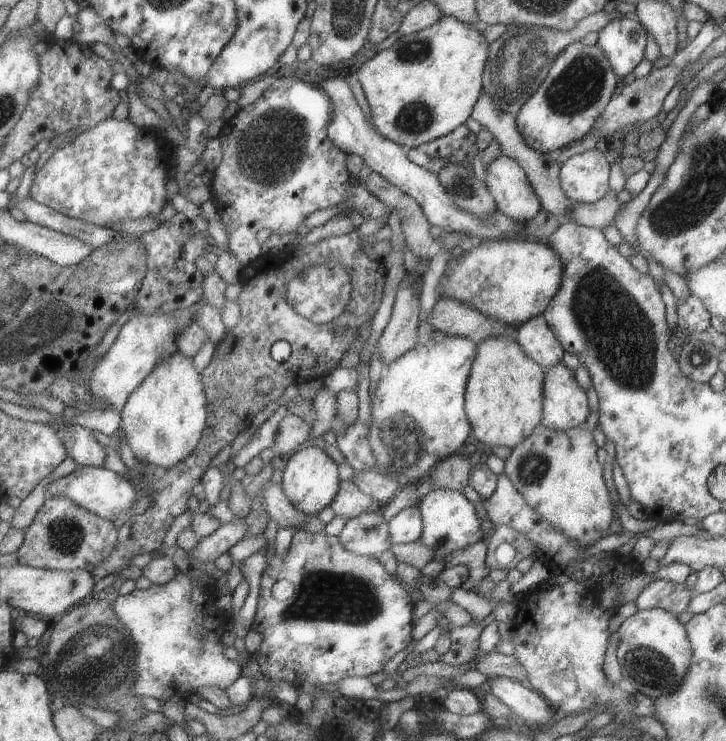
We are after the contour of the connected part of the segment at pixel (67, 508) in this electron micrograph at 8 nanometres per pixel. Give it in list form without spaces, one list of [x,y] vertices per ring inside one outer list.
[[[46,498],[39,507],[33,522],[24,530],[24,539],[16,550],[19,565],[27,565],[36,569],[53,569],[72,571],[75,569],[91,572],[95,565],[100,565],[111,554],[116,543],[117,531],[112,520],[97,516],[95,513],[77,506],[69,499]]]

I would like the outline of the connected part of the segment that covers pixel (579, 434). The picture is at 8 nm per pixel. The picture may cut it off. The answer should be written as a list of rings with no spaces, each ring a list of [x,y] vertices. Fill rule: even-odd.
[[[539,423],[529,436],[524,437],[511,449],[511,453],[504,460],[503,473],[528,506],[535,509],[552,529],[561,531],[574,543],[591,546],[609,534],[608,526],[614,513],[602,475],[602,466],[595,459],[595,452],[597,446],[593,436],[584,426],[577,425],[564,431],[554,431]]]

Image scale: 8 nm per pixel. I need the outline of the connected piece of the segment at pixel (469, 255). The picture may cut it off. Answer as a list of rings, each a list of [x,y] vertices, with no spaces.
[[[492,239],[482,243],[476,241],[473,248],[461,251],[458,257],[448,260],[439,279],[437,299],[453,299],[514,329],[530,318],[542,314],[549,301],[556,296],[561,272],[563,268],[557,253],[545,243],[525,239]]]

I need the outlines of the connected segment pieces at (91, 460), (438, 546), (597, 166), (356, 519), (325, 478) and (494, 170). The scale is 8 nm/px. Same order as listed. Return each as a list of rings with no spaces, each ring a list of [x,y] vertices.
[[[71,425],[59,432],[66,456],[76,465],[102,467],[105,454],[103,446],[91,434],[91,431],[80,425]]]
[[[433,488],[423,495],[418,502],[422,518],[422,531],[420,539],[429,548],[435,549],[434,560],[443,560],[445,554],[465,548],[481,540],[480,519],[475,513],[474,503],[467,500],[462,491],[446,488]]]
[[[593,148],[564,160],[558,177],[560,187],[571,202],[589,204],[610,190],[609,173],[610,164],[605,156]]]
[[[381,510],[359,513],[346,521],[343,529],[338,534],[338,539],[348,551],[368,557],[377,557],[380,553],[389,550],[392,542],[388,535],[388,521],[381,514]]]
[[[305,447],[290,454],[280,480],[280,487],[290,505],[305,515],[316,515],[333,500],[339,486],[336,463],[322,450]]]
[[[501,152],[485,165],[484,172],[485,186],[504,215],[525,224],[542,209],[523,169],[510,156]]]

